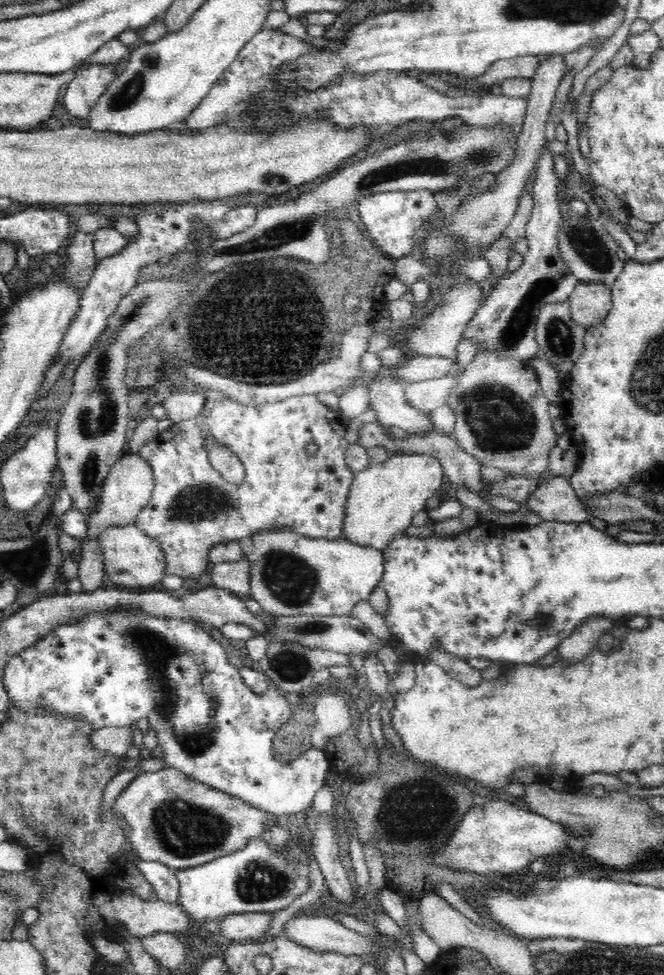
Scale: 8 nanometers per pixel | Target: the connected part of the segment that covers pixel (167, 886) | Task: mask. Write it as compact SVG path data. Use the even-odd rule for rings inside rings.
M138 860L134 862L146 877L146 880L152 883L156 891L157 899L162 899L167 903L178 904L179 902L179 880L175 875L175 869L170 868L157 861Z

